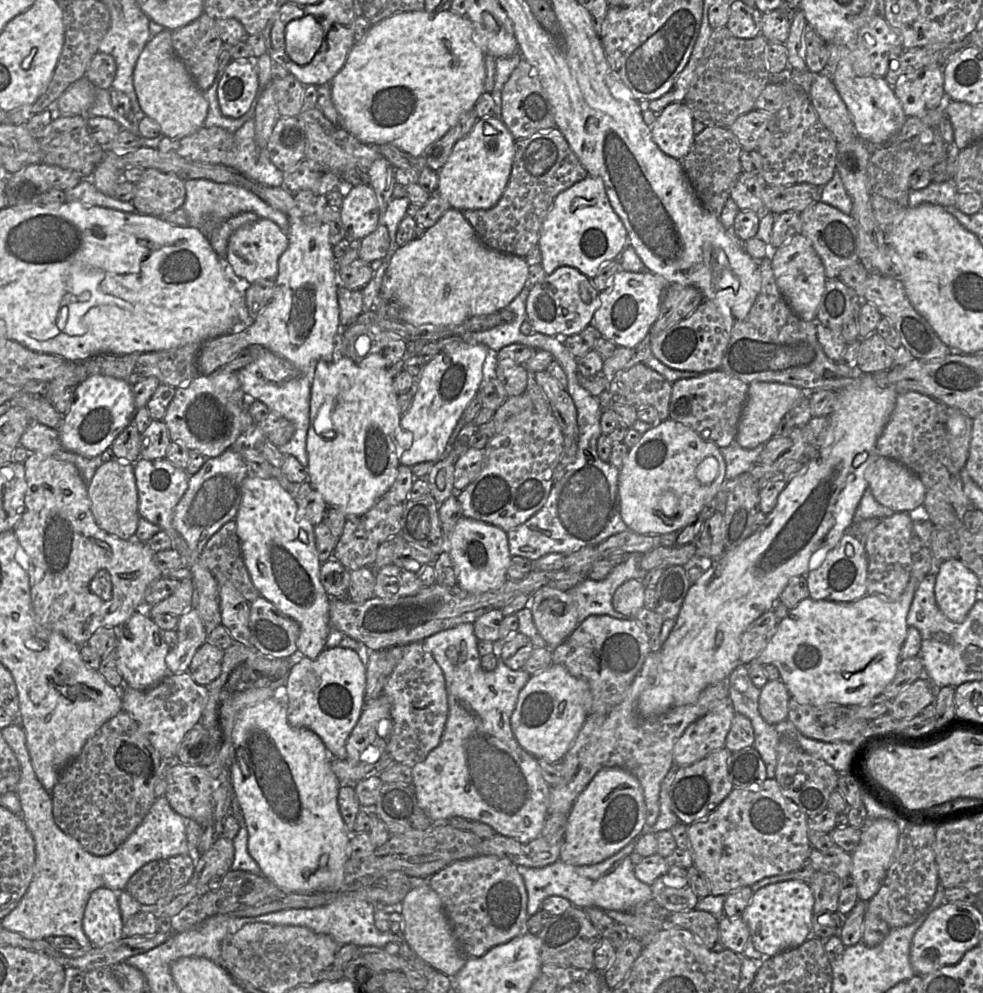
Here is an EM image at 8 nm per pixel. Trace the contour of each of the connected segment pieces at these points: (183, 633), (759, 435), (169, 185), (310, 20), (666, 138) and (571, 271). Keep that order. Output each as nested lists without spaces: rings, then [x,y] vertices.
[[[195,607],[179,616],[176,627],[177,644],[166,656],[169,673],[187,672],[193,656],[207,641],[208,632]]]
[[[754,381],[748,384],[748,396],[740,417],[736,442],[745,449],[754,449],[759,444],[766,444],[774,435],[783,417],[805,395],[815,390],[803,390],[797,386],[777,382]]]
[[[153,168],[145,169],[140,180],[135,183],[136,192],[131,200],[136,211],[134,213],[160,217],[181,208],[186,199],[184,181],[175,174],[164,173]]]
[[[306,15],[288,23],[285,30],[285,49],[298,65],[312,61],[323,41],[323,30],[313,15]]]
[[[668,104],[650,126],[652,139],[663,153],[681,161],[693,143],[693,122],[692,112],[686,104]]]
[[[562,265],[556,268],[551,274],[546,275],[541,282],[531,287],[526,300],[527,321],[529,321],[537,333],[548,336],[555,336],[557,334],[570,336],[583,331],[590,325],[599,305],[599,292],[593,287],[591,279],[574,267]]]

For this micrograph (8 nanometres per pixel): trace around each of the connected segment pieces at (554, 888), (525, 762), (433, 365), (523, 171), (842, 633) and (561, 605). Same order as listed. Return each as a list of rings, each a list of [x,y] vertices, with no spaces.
[[[639,837],[630,841],[618,853],[608,859],[590,866],[574,866],[561,860],[543,868],[518,866],[527,890],[528,917],[539,910],[544,899],[561,896],[568,899],[572,906],[586,909],[596,907],[603,911],[628,912],[632,907],[653,900],[651,886],[639,881],[634,875],[635,865],[630,855],[633,853]]]
[[[462,623],[421,642],[423,649],[432,654],[444,673],[449,711],[439,745],[412,768],[412,785],[420,808],[433,822],[447,822],[460,816],[483,822],[503,836],[529,843],[541,836],[549,816],[551,790],[541,775],[537,759],[520,746],[511,728],[511,716],[519,693],[531,675],[522,669],[510,669],[502,658],[498,659],[493,671],[483,670],[478,641],[473,623]]]
[[[461,342],[457,347],[446,346],[428,364],[420,376],[415,377],[416,393],[409,410],[401,416],[400,425],[412,434],[412,445],[400,455],[400,464],[412,467],[421,462],[437,462],[445,452],[448,440],[465,408],[477,394],[483,379],[483,364],[488,348],[483,344]]]
[[[557,127],[550,130],[539,130],[528,137],[516,139],[511,173],[499,201],[489,209],[461,211],[484,245],[503,253],[524,257],[532,247],[538,245],[542,222],[552,207],[555,197],[587,175],[586,169]]]
[[[910,576],[904,592],[896,600],[867,594],[850,602],[805,598],[790,609],[784,619],[778,621],[774,635],[754,661],[776,666],[791,698],[801,704],[819,707],[867,703],[882,694],[896,675],[900,650],[909,627],[907,614],[921,580]]]
[[[540,588],[533,595],[531,612],[538,632],[552,651],[579,625],[575,600],[569,592],[556,588]]]

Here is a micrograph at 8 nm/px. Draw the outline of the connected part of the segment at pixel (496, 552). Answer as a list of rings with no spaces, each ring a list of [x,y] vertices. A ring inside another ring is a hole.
[[[462,516],[448,539],[459,587],[471,593],[484,593],[499,589],[508,580],[507,572],[513,556],[510,553],[507,532],[502,528]]]

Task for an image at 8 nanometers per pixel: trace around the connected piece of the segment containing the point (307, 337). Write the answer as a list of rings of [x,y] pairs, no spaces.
[[[301,190],[294,194],[294,199],[296,201],[297,207],[301,210],[303,216],[301,218],[288,216],[289,227],[286,233],[288,236],[289,245],[278,260],[278,272],[274,279],[275,290],[271,301],[268,303],[265,309],[258,315],[258,317],[254,319],[253,323],[249,327],[245,328],[242,331],[233,331],[230,333],[220,335],[218,337],[206,340],[202,343],[202,346],[197,358],[197,368],[198,368],[199,375],[209,375],[213,373],[214,371],[218,370],[219,368],[223,367],[225,364],[230,362],[243,349],[246,349],[247,347],[250,347],[250,346],[262,346],[263,348],[268,349],[272,353],[289,361],[294,367],[296,367],[301,372],[305,372],[305,370],[308,370],[311,365],[316,366],[316,363],[320,360],[323,360],[326,362],[334,361],[334,347],[336,343],[336,336],[339,333],[339,331],[342,329],[340,325],[340,319],[339,319],[339,304],[338,304],[338,298],[337,298],[337,289],[339,286],[339,281],[338,281],[338,274],[337,274],[336,259],[333,255],[333,250],[332,250],[333,246],[329,241],[326,227],[322,224],[320,218],[316,214],[316,200],[322,199],[322,198],[318,198],[310,190]]]

